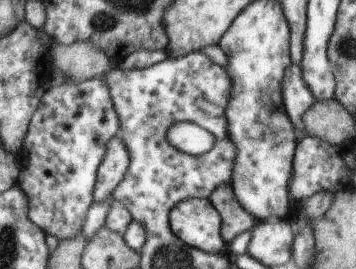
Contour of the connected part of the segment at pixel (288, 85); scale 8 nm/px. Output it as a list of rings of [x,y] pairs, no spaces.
[[[290,64],[285,68],[284,82],[281,84],[281,105],[288,114],[294,134],[302,140],[306,134],[303,132],[301,114],[313,104],[313,94],[310,94],[301,79],[299,64]]]

